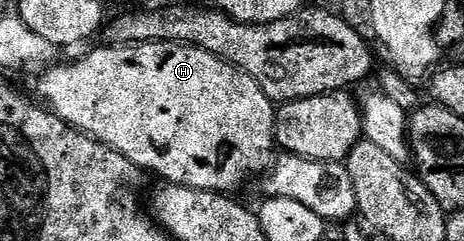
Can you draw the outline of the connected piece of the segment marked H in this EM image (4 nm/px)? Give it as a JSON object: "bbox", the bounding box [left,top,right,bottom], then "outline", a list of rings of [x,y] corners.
{"bbox":[52,42,276,195],"outline":[[[139,42],[137,46],[99,45],[97,49],[91,54],[84,55],[79,62],[58,64],[58,106],[52,113],[67,126],[73,126],[74,129],[89,134],[95,142],[101,142],[107,151],[115,155],[116,153],[123,154],[132,165],[139,166],[142,170],[151,170],[152,173],[167,178],[164,180],[171,186],[183,186],[221,195],[236,189],[238,181],[249,172],[250,165],[254,162],[254,150],[250,147],[250,134],[269,135],[276,121],[275,103],[266,97],[266,93],[241,70],[222,61],[215,54],[199,49],[198,46],[184,46],[176,42]]]}

